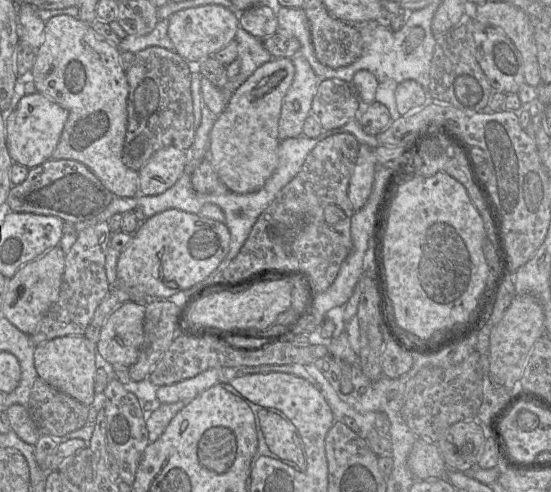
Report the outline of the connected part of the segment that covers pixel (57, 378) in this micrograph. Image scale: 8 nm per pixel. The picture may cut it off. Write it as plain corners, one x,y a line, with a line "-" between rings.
84,336
57,337
38,345
34,351
34,366
38,377
59,391
90,406
95,399
96,369
100,367
95,347

